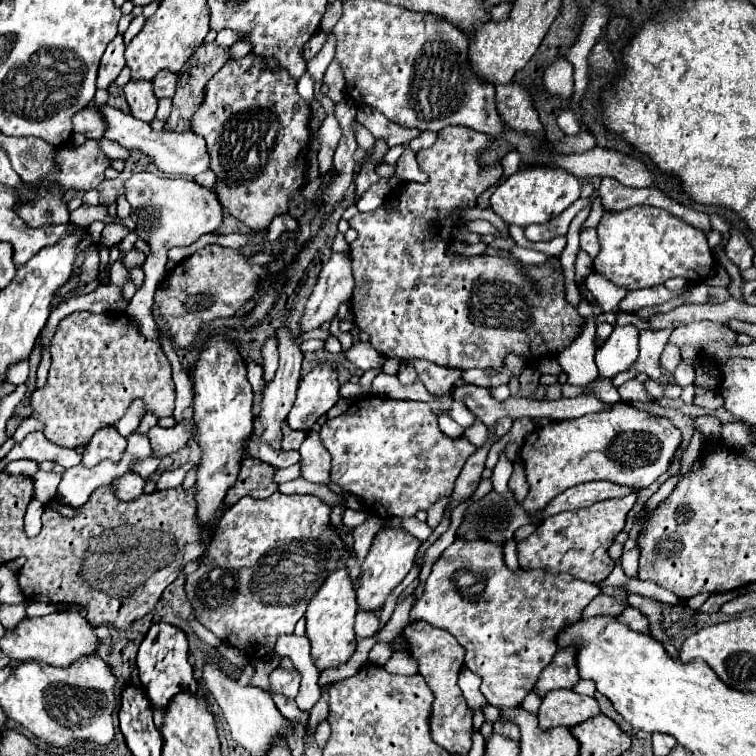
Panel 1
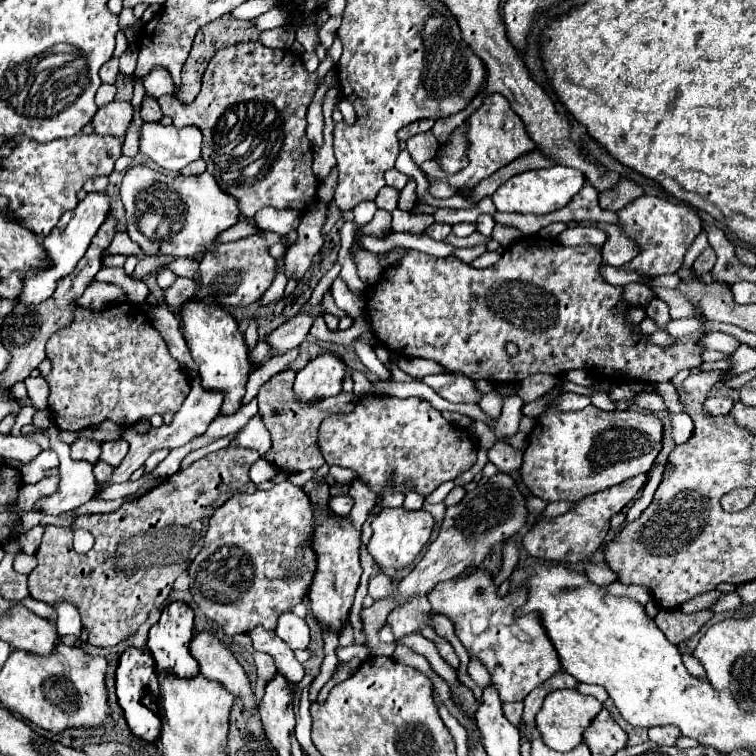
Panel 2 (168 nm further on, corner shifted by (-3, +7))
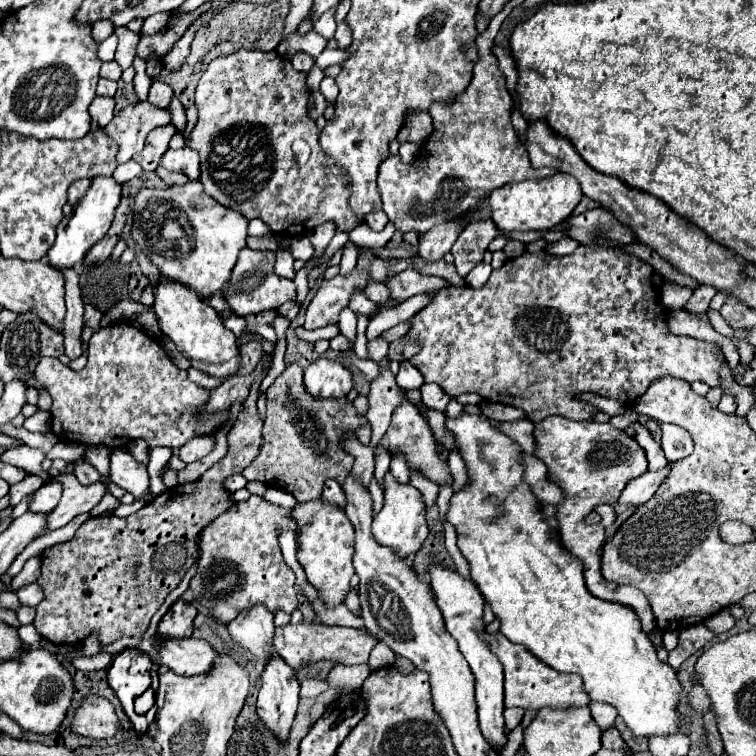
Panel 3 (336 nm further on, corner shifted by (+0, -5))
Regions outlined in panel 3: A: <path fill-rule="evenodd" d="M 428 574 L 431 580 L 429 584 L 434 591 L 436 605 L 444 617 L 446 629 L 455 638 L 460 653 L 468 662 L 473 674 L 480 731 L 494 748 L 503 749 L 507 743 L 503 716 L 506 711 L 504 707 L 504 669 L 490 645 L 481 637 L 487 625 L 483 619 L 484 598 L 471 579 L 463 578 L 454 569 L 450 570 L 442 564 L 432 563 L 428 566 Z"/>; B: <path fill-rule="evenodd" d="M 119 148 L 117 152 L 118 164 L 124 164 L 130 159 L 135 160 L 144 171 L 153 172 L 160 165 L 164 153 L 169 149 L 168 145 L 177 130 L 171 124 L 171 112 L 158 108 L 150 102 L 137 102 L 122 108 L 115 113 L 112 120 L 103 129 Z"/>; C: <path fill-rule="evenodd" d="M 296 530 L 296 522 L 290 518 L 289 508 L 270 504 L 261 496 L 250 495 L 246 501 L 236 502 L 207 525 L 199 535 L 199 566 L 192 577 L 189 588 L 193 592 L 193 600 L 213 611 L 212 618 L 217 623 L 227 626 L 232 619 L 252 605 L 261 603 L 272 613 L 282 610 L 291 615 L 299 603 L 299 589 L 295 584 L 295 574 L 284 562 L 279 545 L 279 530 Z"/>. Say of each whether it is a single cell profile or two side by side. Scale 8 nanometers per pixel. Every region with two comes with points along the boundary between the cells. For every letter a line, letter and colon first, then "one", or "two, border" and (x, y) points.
A: one
B: two, border (170, 124), (156, 127), (145, 138), (143, 147), (133, 158)
C: one

